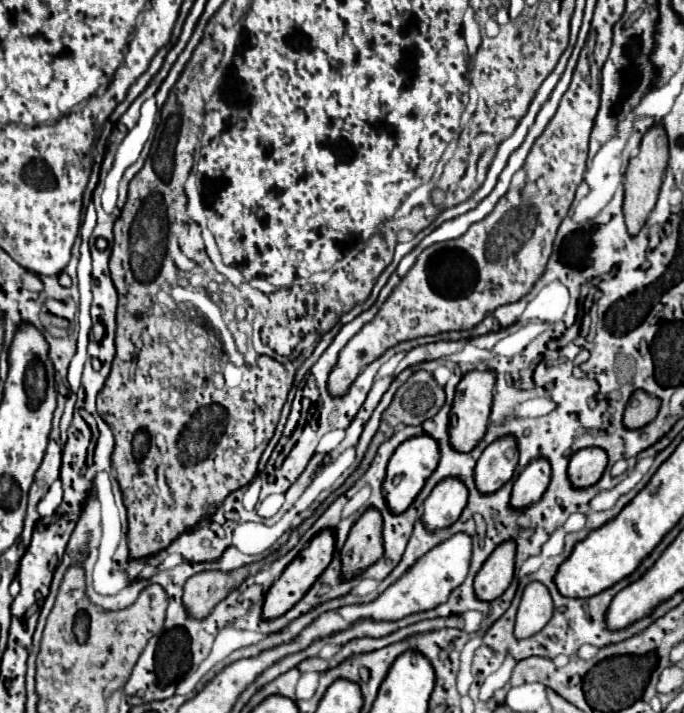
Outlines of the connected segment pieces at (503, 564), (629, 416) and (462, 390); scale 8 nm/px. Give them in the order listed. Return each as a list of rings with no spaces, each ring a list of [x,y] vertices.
[[[501,542],[485,560],[475,576],[475,594],[479,600],[499,598],[511,584],[515,574],[515,542]]]
[[[635,390],[625,408],[625,416],[623,416],[625,426],[627,428],[643,428],[657,416],[659,404],[661,404],[659,398],[653,398],[645,390]]]
[[[471,370],[463,374],[461,382],[457,384],[455,400],[449,412],[449,434],[453,448],[457,448],[459,452],[471,452],[477,446],[477,442],[485,436],[493,402],[493,388],[495,388],[495,370]]]

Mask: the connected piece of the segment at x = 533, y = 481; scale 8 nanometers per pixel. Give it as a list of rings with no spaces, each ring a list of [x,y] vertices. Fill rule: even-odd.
[[[535,458],[527,464],[527,468],[517,476],[513,484],[511,494],[511,506],[513,508],[527,508],[529,504],[535,504],[551,480],[551,466],[547,458]]]

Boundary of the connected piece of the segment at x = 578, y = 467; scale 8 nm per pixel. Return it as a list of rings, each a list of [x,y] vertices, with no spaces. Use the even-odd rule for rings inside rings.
[[[583,448],[571,456],[569,462],[569,480],[575,488],[593,486],[607,466],[607,454],[603,448]]]

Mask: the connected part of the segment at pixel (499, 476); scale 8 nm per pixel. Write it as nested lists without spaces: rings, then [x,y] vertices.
[[[503,436],[491,442],[483,450],[475,468],[477,488],[485,494],[497,492],[497,488],[501,488],[507,480],[511,480],[517,460],[519,460],[519,450],[515,436]]]

